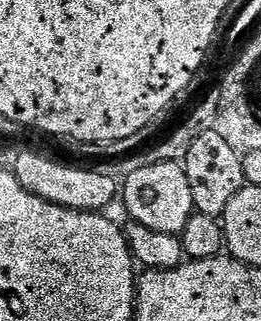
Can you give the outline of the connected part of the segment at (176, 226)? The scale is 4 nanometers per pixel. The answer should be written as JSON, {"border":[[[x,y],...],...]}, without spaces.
{"border":[[[161,161],[160,164],[147,162],[144,168],[135,168],[124,179],[121,184],[121,204],[127,207],[127,212],[131,215],[130,219],[134,223],[141,224],[154,232],[169,234],[170,236],[181,234],[189,222],[189,218],[194,216],[195,203],[193,202],[193,190],[189,188],[189,178],[187,169],[182,163],[173,161]]]}

